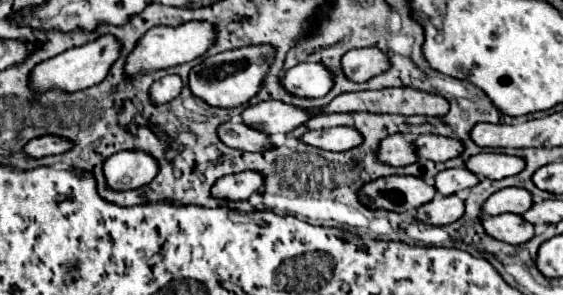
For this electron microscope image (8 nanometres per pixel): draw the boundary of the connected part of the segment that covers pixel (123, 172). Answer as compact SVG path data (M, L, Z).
M118 152L104 162L102 170L110 190L136 190L158 174L158 164L146 152Z

